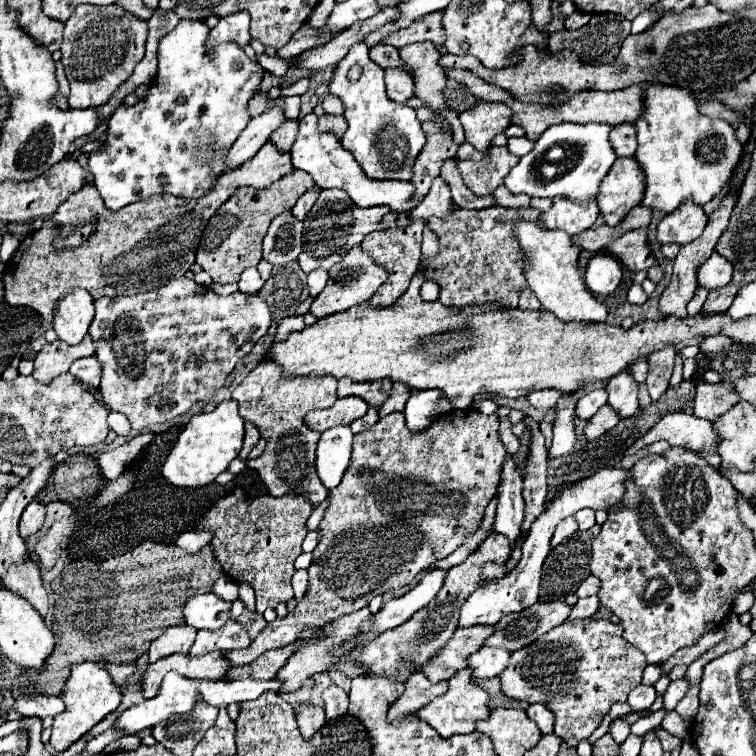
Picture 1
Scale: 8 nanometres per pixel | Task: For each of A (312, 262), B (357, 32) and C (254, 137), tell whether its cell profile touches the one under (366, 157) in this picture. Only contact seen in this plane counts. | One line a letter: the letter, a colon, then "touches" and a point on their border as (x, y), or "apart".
A: apart
B: touches (348, 51)
C: apart

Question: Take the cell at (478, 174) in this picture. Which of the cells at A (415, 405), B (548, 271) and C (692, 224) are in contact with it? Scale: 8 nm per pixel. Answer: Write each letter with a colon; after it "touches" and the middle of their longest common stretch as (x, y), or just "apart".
A: apart
B: apart
C: apart

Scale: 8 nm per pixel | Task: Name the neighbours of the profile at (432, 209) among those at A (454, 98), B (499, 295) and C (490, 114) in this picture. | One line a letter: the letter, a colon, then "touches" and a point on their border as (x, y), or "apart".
A: apart
B: touches (439, 216)
C: apart

